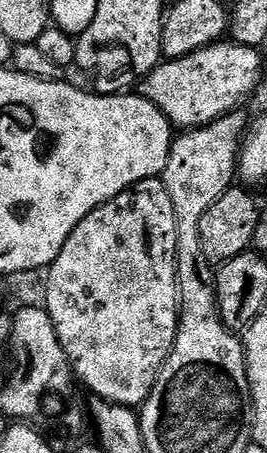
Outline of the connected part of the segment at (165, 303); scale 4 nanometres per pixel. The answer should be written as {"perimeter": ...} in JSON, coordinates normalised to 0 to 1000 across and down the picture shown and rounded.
{"perimeter":[[[577,393],[494,406],[472,424],[416,437],[397,450],[375,450],[251,525],[236,552],[221,552],[221,570],[180,589],[184,620],[176,623],[176,658],[165,682],[184,691],[191,711],[206,720],[206,737],[251,781],[273,810],[273,823],[322,859],[337,857],[360,881],[397,883],[419,892],[457,892],[464,901],[524,903],[566,870],[663,746],[663,715],[670,709],[670,629],[663,623],[663,510],[655,508],[655,455],[640,455],[640,428],[625,428],[614,395]]]}

